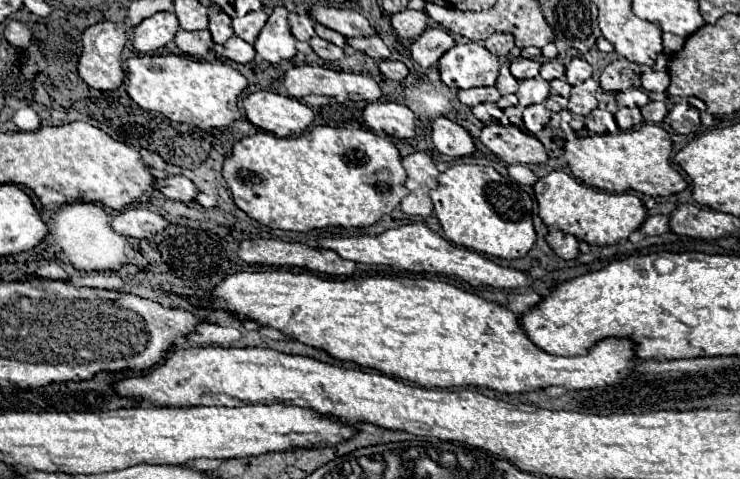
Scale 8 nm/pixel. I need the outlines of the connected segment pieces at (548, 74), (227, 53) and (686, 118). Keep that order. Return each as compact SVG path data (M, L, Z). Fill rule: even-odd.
M546 61L542 67L540 67L540 75L546 79L546 81L552 81L552 79L562 79L566 81L566 67L558 61Z
M236 35L230 37L222 45L216 45L214 49L216 49L218 55L222 55L222 57L226 57L230 61L236 61L236 63L250 63L254 59L254 55L256 55L254 47L250 43L246 43L246 41L242 41L240 37L236 37Z
M686 101L674 105L672 111L668 113L668 119L670 119L670 127L676 133L688 135L688 133L696 133L700 129L700 113L696 107L688 105Z

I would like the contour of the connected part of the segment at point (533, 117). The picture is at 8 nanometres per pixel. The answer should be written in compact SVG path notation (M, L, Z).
M528 105L524 109L524 127L530 133L538 133L550 121L550 111L544 105Z

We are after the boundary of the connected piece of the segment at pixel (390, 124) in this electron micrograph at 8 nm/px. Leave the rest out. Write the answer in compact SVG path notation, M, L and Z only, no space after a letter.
M372 101L364 107L362 117L372 131L384 131L392 137L414 137L414 113L394 101Z

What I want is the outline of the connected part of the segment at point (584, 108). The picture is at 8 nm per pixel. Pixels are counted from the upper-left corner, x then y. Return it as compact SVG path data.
M590 78L582 83L582 85L574 85L570 91L570 99L568 99L568 109L576 115L588 115L594 107L596 107L596 92L599 89L599 83Z

